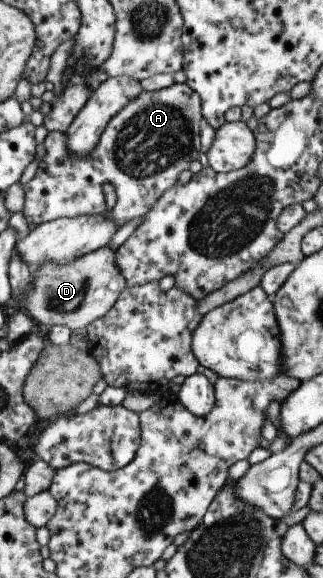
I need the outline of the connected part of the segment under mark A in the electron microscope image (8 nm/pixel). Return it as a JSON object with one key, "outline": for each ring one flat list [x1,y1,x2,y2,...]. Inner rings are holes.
{"outline":[[185,82,183,83,173,83,166,88,161,88,158,90,145,92,142,91,136,98,133,98,125,107,122,107,111,119,109,119,108,124,105,125,101,135,99,136,98,142,93,146,91,152,88,155,84,155,78,158,73,158,72,160,68,156,68,149,66,148,66,135,59,132,47,132,44,139,44,153,38,163,38,168,36,169,35,175,27,183,23,184,24,189,24,202,21,206,20,212,25,218,26,223,33,223,34,226,37,224,42,224,43,222,48,222,49,220,54,220,57,218,72,218,75,216,103,216,109,217,116,225,117,229,127,223,129,219,139,219,143,217,149,208,159,199,159,196,166,190,169,189,175,181,177,181,177,175,183,169,188,169,189,163,195,160,197,154,199,153,199,126,198,121,202,118,200,112,200,97,195,93],[103,183,110,183,114,187,116,193,116,202,114,207,110,211,105,210,103,191]]}

